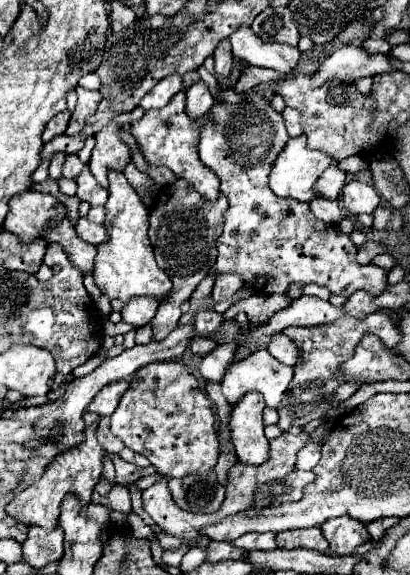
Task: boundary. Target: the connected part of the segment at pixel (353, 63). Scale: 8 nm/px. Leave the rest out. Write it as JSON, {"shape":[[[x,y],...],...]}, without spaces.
{"shape":[[[342,46],[334,54],[330,54],[324,64],[312,74],[312,88],[322,86],[324,82],[346,82],[352,84],[358,78],[382,74],[384,70],[394,70],[384,54],[376,54],[376,58],[368,58],[356,46]]]}

